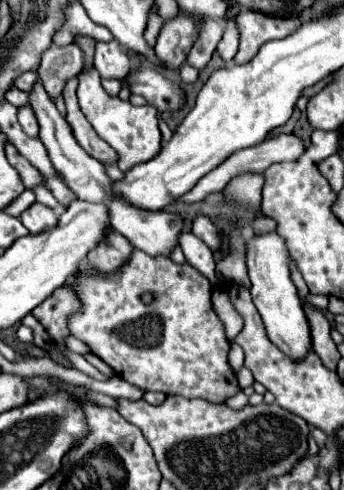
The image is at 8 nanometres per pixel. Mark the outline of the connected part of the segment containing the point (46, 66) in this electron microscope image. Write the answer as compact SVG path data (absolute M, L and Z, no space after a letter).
M52 45L44 55L42 63L38 67L38 77L44 83L44 89L48 91L48 97L56 101L62 93L62 87L66 81L82 71L82 51L78 45L68 47L56 47Z

